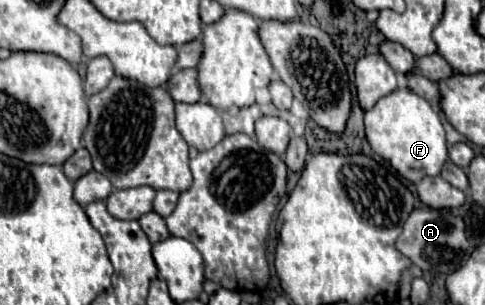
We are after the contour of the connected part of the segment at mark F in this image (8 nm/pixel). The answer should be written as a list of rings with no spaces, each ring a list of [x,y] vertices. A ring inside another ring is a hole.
[[[395,89],[375,103],[373,109],[365,113],[365,135],[371,149],[387,159],[405,179],[419,183],[423,177],[439,175],[443,163],[447,161],[445,129],[439,115],[431,105],[413,93],[411,89]]]

